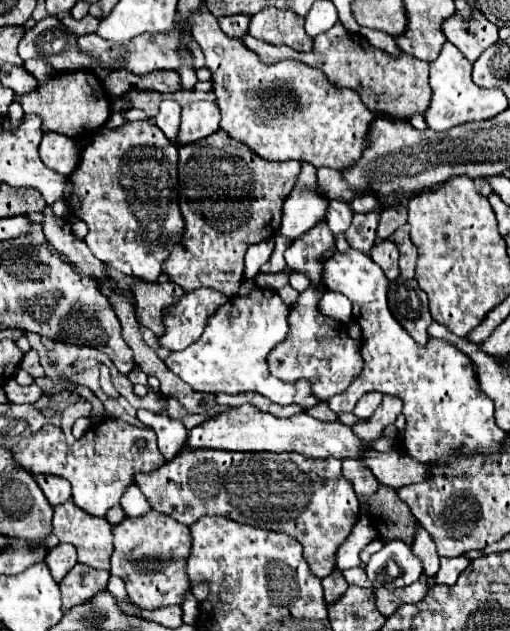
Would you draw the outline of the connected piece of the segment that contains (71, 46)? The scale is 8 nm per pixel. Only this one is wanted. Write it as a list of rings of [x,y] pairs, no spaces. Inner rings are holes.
[[[47,16],[25,32],[19,42],[19,56],[23,60],[45,60],[57,72],[89,70],[89,58],[85,58],[85,54],[77,54],[75,44],[75,34],[65,28],[61,20]]]

